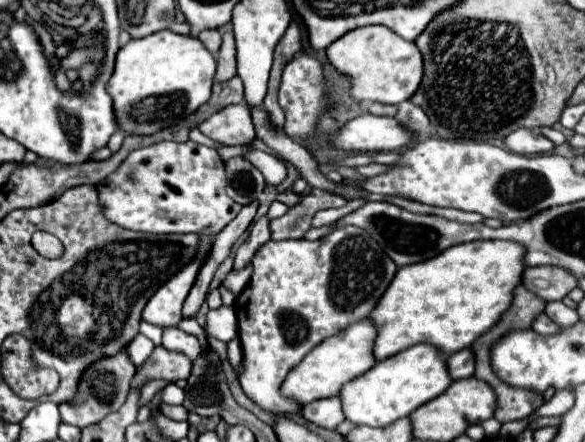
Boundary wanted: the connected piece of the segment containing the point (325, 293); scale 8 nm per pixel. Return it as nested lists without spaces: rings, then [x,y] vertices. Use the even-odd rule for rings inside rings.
[[[337,227],[333,233],[317,239],[287,239],[269,241],[253,259],[255,273],[251,283],[235,301],[235,313],[239,321],[239,341],[243,349],[243,373],[239,383],[245,395],[269,413],[297,413],[301,415],[301,405],[281,393],[281,383],[287,373],[301,363],[301,359],[317,347],[323,339],[333,337],[347,325],[367,319],[375,309],[377,301],[383,297],[385,289],[397,273],[397,265],[383,253],[377,241],[361,227]]]

